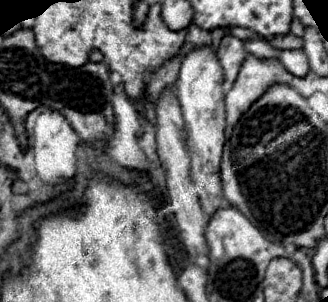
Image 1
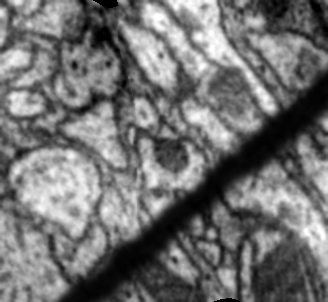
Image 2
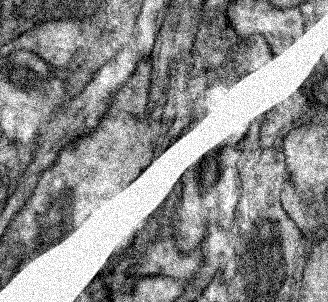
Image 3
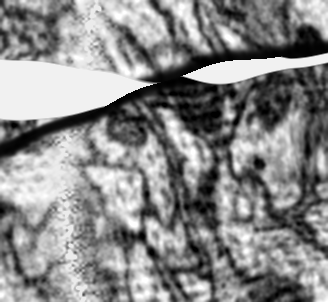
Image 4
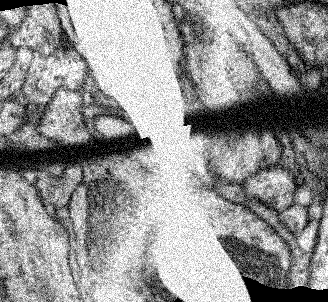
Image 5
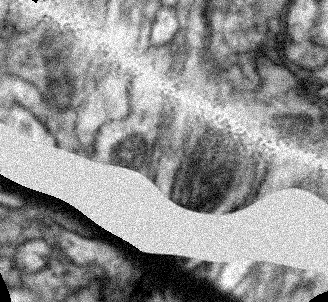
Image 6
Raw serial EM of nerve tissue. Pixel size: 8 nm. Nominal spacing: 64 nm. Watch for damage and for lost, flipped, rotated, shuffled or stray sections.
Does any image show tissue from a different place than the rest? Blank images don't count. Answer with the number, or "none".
1

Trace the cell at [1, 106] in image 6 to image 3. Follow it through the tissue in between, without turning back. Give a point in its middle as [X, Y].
[305, 210]

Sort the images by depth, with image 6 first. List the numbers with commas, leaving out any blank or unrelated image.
6, 4, 2, 5, 3

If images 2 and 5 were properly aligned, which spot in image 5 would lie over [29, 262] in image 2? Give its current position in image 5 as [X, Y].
[14, 210]

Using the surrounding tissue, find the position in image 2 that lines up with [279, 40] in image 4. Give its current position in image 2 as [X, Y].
[296, 19]

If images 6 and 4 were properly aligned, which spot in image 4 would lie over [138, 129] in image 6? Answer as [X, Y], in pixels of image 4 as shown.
[142, 147]

